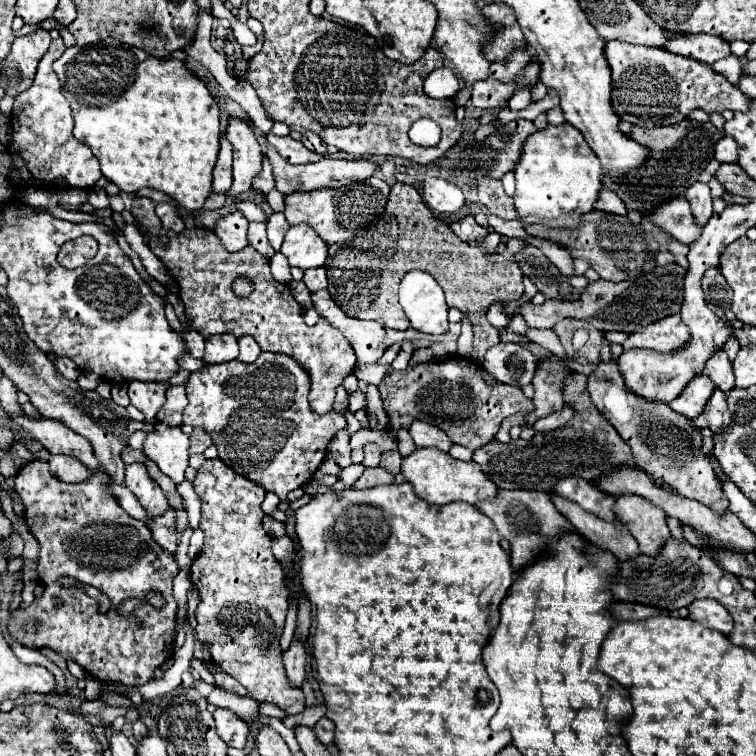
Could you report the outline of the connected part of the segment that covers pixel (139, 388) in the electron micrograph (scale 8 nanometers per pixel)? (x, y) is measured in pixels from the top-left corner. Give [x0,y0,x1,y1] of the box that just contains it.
[128,382,164,422]

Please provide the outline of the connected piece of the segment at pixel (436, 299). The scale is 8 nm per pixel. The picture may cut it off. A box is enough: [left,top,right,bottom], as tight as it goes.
[400,270,448,336]

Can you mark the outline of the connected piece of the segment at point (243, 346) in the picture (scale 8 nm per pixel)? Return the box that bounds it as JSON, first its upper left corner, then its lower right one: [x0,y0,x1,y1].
[238,336,262,364]

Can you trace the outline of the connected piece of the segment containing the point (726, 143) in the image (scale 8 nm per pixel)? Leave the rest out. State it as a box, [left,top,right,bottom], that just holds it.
[716,136,738,162]

